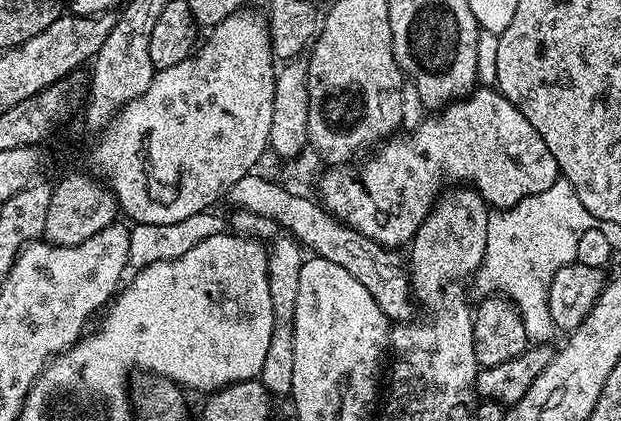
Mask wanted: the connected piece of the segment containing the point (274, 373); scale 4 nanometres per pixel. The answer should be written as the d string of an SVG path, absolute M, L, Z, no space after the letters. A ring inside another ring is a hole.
M279 234L280 237L276 238L272 243L269 242L267 246L267 279L268 286L270 287L270 301L272 311L272 329L270 337L270 345L266 351L265 362L260 368L259 380L266 386L268 392L275 398L280 397L287 398L292 391L292 377L294 373L294 319L295 319L295 307L298 300L298 288L300 282L300 271L305 261L304 251L300 243L289 234Z

